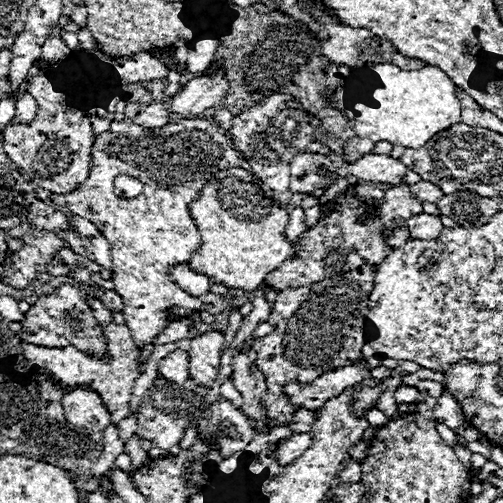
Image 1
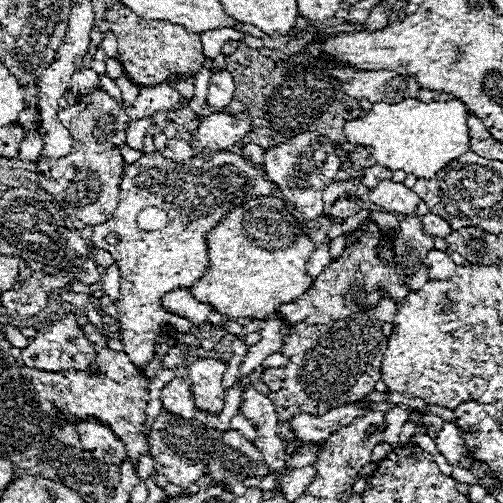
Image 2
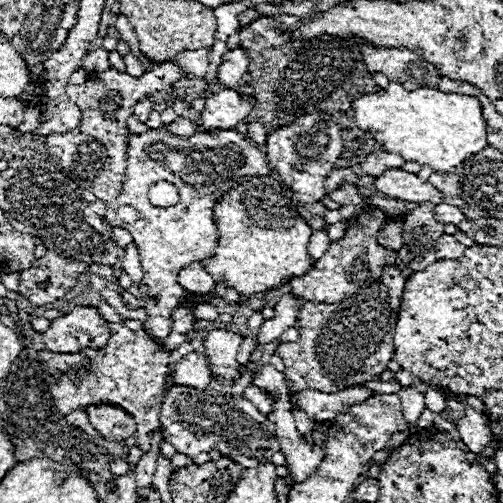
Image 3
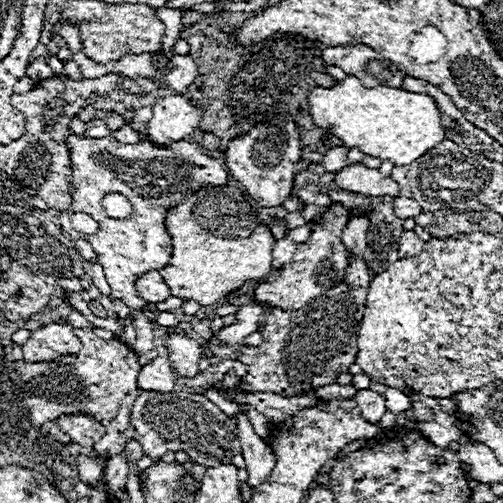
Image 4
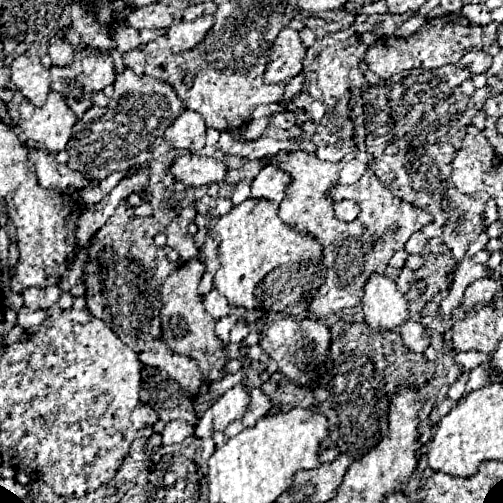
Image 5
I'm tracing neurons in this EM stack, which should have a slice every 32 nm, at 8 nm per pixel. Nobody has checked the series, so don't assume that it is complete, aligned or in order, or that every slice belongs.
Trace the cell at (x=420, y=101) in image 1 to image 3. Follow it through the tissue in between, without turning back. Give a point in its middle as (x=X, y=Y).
(x=426, y=126)

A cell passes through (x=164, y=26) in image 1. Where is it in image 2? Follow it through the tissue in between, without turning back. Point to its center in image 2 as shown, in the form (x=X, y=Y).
(x=151, y=51)

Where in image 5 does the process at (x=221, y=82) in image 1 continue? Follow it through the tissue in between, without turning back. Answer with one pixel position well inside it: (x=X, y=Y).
(x=382, y=306)

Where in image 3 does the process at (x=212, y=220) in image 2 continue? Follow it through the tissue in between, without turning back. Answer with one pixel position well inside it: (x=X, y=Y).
(x=203, y=167)

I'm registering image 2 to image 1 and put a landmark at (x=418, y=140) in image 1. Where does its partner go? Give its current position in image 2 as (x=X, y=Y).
(x=430, y=170)

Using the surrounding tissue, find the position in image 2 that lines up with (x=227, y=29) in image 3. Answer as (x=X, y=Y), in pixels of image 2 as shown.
(x=211, y=54)

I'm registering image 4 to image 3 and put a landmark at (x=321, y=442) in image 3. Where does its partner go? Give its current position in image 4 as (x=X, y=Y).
(x=276, y=446)

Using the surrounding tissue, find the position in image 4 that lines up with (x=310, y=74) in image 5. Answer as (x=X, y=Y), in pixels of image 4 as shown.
(x=48, y=315)

